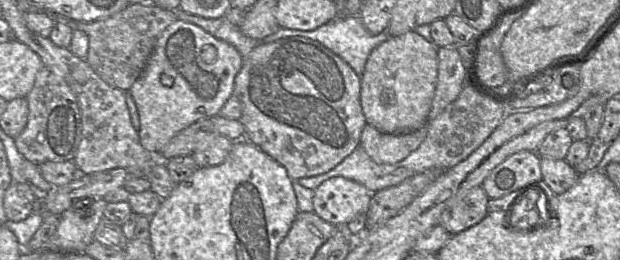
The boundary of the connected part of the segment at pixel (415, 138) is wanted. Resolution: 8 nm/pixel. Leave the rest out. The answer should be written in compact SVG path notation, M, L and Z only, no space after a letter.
M366 124L362 130L359 145L374 162L395 164L415 151L426 135L427 125L413 132L387 134Z

